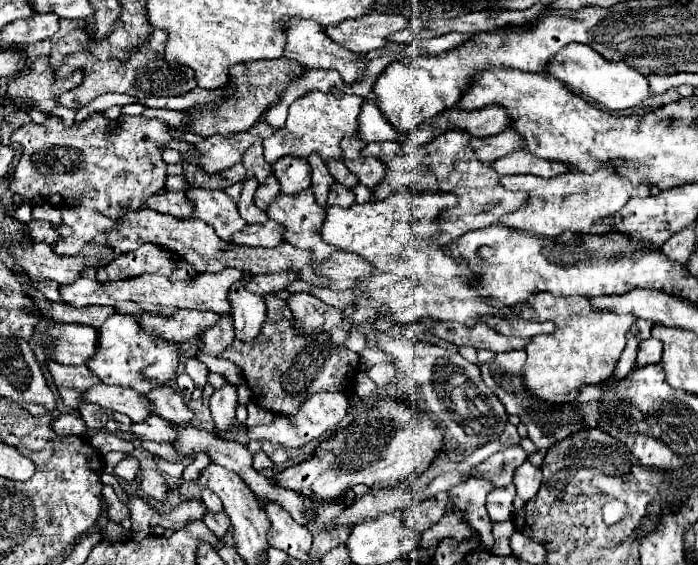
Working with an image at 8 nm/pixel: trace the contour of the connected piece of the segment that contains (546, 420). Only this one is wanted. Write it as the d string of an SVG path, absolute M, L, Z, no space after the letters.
M511 350L505 354L497 354L491 362L481 364L481 378L485 380L485 384L491 388L491 392L503 402L503 406L507 408L509 414L517 414L521 418L521 422L527 426L529 438L533 440L533 444L537 446L537 454L533 454L531 458L543 458L545 450L551 444L557 444L559 440L563 440L565 436L571 436L579 430L583 430L583 420L581 420L581 410L577 402L569 402L569 404L545 404L545 400L539 400L537 396L533 396L521 376L521 370L525 366L525 352L523 350Z

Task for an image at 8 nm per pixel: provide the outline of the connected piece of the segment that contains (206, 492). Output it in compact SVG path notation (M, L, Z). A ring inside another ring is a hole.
M205 487L201 492L201 499L206 505L208 512L217 513L223 510L223 504L218 495Z

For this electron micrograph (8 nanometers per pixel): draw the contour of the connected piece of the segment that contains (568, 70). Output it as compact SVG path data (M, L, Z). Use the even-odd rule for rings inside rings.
M575 42L565 46L555 56L555 62L551 62L551 66L547 66L547 72L551 76L555 76L557 80L561 80L573 92L583 94L597 104L603 104L607 110L625 110L625 108L641 104L645 98L651 96L649 80L639 70L635 70L633 66L627 66L625 62L605 60L591 46L583 46L583 44L575 44Z

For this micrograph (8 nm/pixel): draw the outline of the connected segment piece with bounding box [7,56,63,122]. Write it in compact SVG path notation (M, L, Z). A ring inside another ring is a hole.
M41 56L33 62L31 70L19 78L13 78L7 88L7 96L21 108L29 110L33 122L47 122L51 118L49 110L57 106L57 98L63 88L57 88L57 76L49 68L49 56Z

